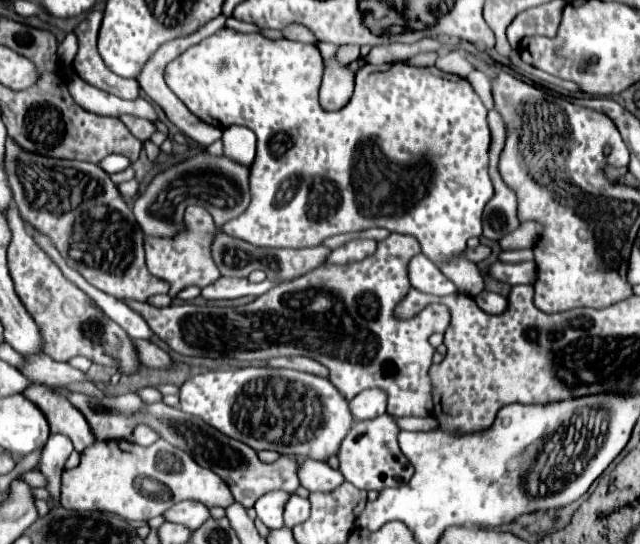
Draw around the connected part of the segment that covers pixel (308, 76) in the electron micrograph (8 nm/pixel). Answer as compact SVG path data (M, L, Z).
M219 29L219 33L203 39L201 43L189 47L185 53L181 53L175 61L171 61L165 69L165 83L169 89L187 105L187 109L197 115L201 121L225 129L231 125L243 125L249 127L257 135L257 157L251 165L251 203L241 213L237 219L231 223L225 223L221 227L223 233L245 239L255 247L289 247L289 249L303 249L303 247L317 247L321 245L327 237L341 235L341 233L351 233L351 231L363 231L369 227L383 227L389 229L391 233L407 233L419 239L423 253L447 275L459 293L475 297L477 293L483 291L483 275L477 269L475 263L459 259L459 253L465 251L467 239L469 237L481 237L481 213L483 205L491 199L493 195L493 185L487 173L487 151L491 143L491 133L487 127L487 109L481 103L479 95L473 91L473 87L467 83L467 79L449 75L439 71L437 67L411 67L407 63L387 63L381 67L375 65L365 65L359 69L355 77L355 93L351 101L345 105L345 109L339 111L323 111L319 105L319 85L323 77L323 59L321 53L315 45L305 45L297 41L271 41L265 39L259 33L237 33L233 29Z

